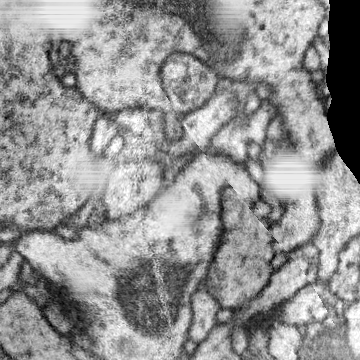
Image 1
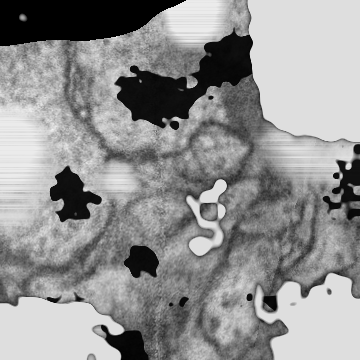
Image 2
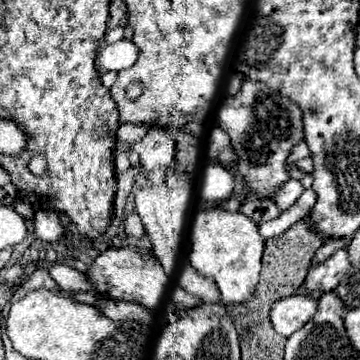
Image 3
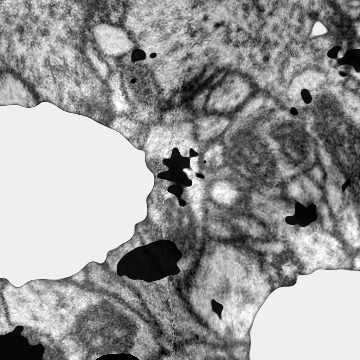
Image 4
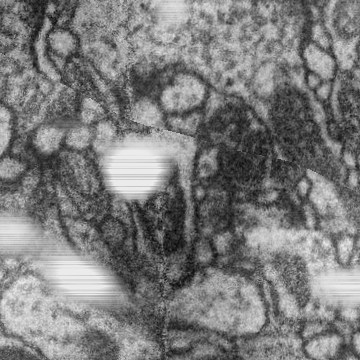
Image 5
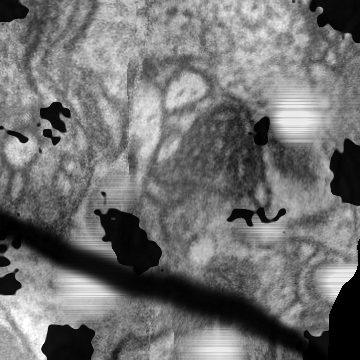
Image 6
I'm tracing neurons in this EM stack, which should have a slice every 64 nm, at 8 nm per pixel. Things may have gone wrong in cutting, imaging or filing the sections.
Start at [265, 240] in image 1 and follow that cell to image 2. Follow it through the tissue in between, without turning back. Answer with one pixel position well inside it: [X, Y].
[235, 299]

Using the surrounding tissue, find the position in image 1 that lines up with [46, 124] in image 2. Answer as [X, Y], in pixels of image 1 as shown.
[31, 102]

